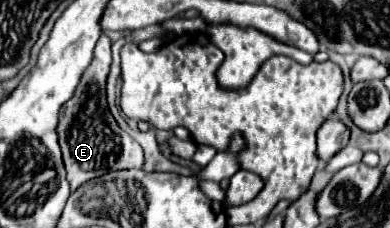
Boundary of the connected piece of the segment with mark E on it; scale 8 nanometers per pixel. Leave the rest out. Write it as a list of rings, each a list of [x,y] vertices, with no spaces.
[[[100,36],[95,44],[93,60],[89,68],[83,72],[73,98],[61,106],[57,134],[71,190],[77,190],[83,182],[103,176],[105,172],[141,168],[145,162],[141,146],[119,128],[109,110],[105,90],[109,66],[111,66],[111,40],[107,36]]]

